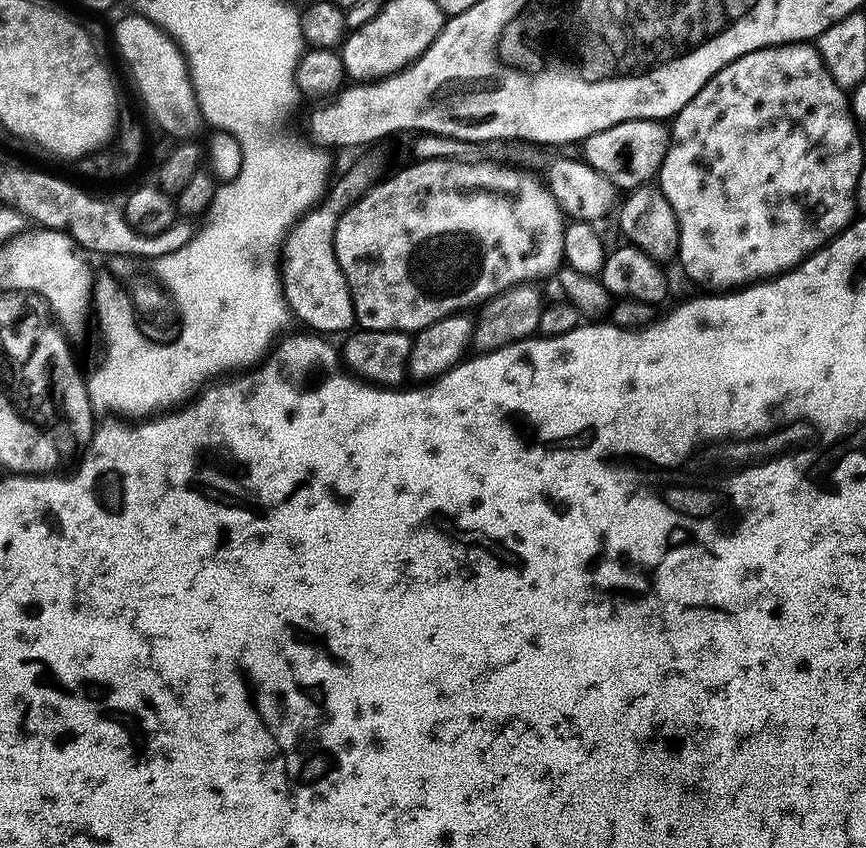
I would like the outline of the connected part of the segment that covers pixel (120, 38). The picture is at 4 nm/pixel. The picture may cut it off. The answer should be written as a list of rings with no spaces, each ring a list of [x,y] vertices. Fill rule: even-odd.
[[[139,14],[124,16],[116,24],[116,44],[120,47],[120,52],[124,55],[124,60],[128,63],[128,68],[132,71],[132,80],[136,83],[136,88],[140,91],[140,96],[144,99],[144,104],[148,107],[150,115],[156,119],[156,124],[164,132],[169,132],[172,136],[184,136],[180,138],[192,138],[202,125],[200,115],[200,104],[196,101],[196,89],[192,86],[192,77],[188,61],[183,52],[168,33],[162,31],[159,26]]]

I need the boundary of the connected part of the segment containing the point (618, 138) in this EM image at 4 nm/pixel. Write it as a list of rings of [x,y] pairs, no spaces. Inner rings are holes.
[[[627,120],[590,134],[582,142],[582,159],[617,189],[631,190],[647,185],[657,175],[668,153],[670,128],[659,120]]]

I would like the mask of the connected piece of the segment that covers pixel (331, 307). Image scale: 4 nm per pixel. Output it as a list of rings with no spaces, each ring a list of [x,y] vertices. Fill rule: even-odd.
[[[386,144],[361,151],[355,160],[362,170],[367,169],[370,164],[376,164],[376,169],[369,176],[361,175],[354,185],[348,183],[352,174],[347,170],[341,171],[337,183],[329,187],[326,197],[297,220],[285,237],[280,254],[281,288],[284,292],[284,300],[293,317],[304,322],[310,327],[307,329],[315,333],[342,332],[346,329],[349,331],[355,325],[352,295],[337,262],[335,243],[337,222],[349,205],[357,202],[387,173],[386,166],[393,158],[394,150],[390,146],[386,147]]]

